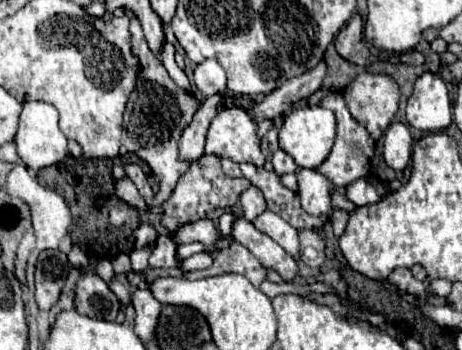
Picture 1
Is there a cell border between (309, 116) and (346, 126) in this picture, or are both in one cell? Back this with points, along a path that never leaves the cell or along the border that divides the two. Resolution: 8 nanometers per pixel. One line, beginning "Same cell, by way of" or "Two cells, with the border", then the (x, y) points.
Two cells, with the border (317, 169), (325, 162), (325, 159), (328, 159), (329, 153), (332, 151), (336, 139), (337, 126), (337, 120), (333, 111), (325, 109), (320, 105)

